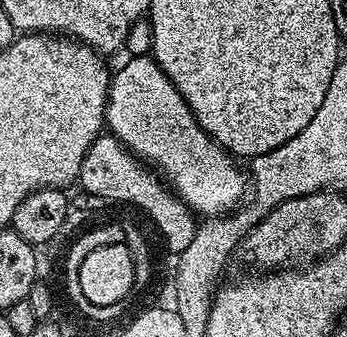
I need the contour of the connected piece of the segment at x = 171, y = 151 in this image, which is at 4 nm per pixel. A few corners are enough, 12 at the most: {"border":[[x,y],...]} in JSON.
{"border":[[150,54],[110,76],[105,127],[200,216],[244,168]]}

